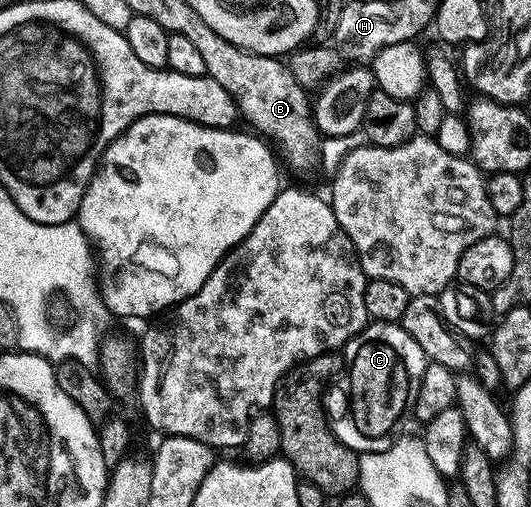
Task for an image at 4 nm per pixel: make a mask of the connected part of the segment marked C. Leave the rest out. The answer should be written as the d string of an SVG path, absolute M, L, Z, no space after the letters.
M393 321L366 324L344 346L346 390L331 401L329 398L325 406L326 419L336 439L359 455L389 451L396 439L394 428L401 423L402 416L414 408L426 362L424 351L420 351L416 339L412 339L401 324Z

